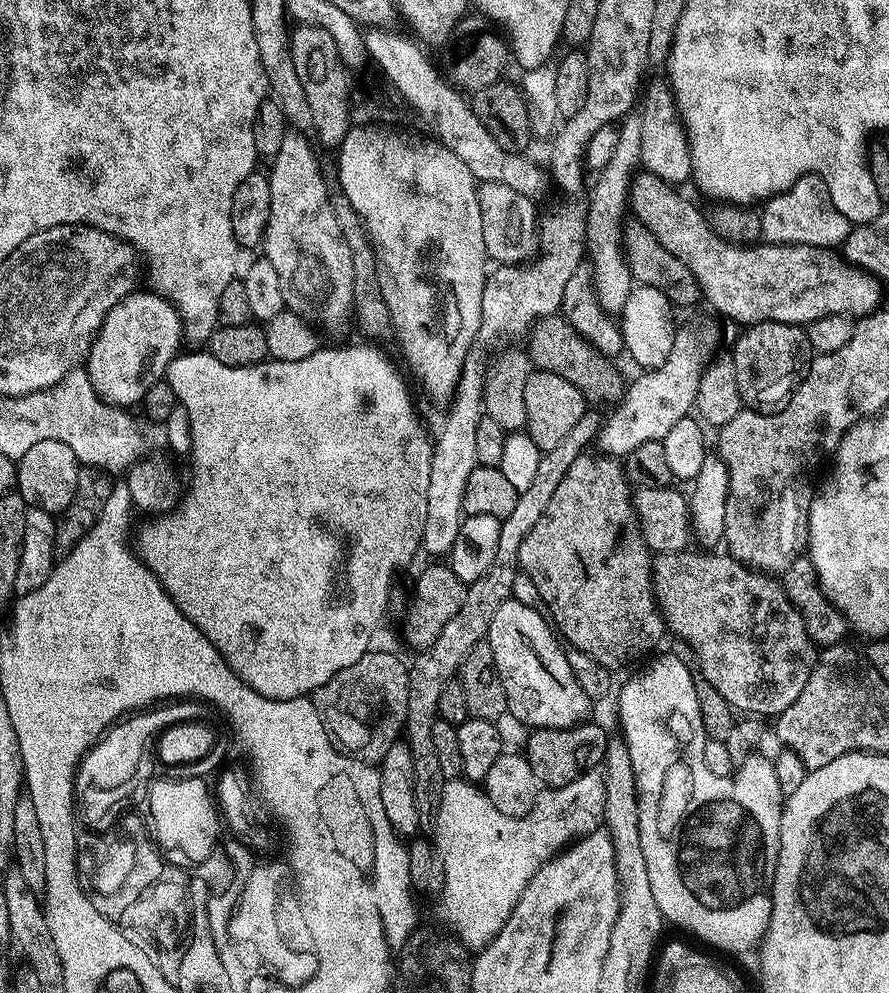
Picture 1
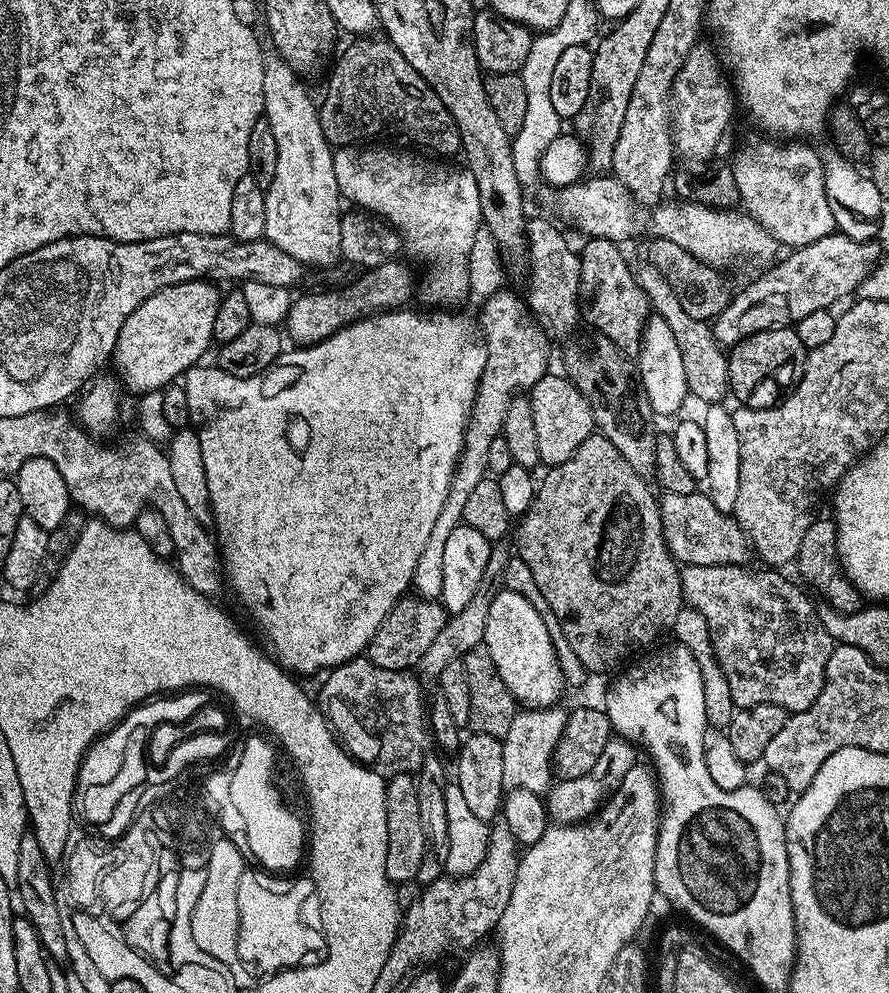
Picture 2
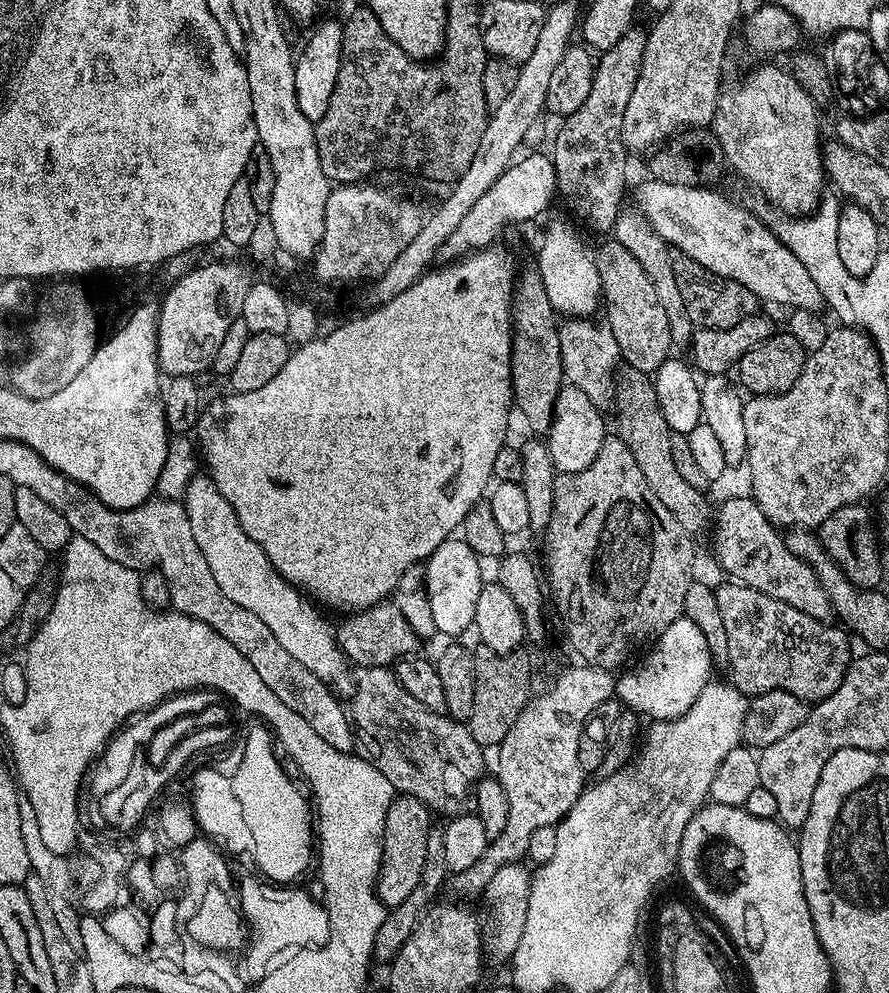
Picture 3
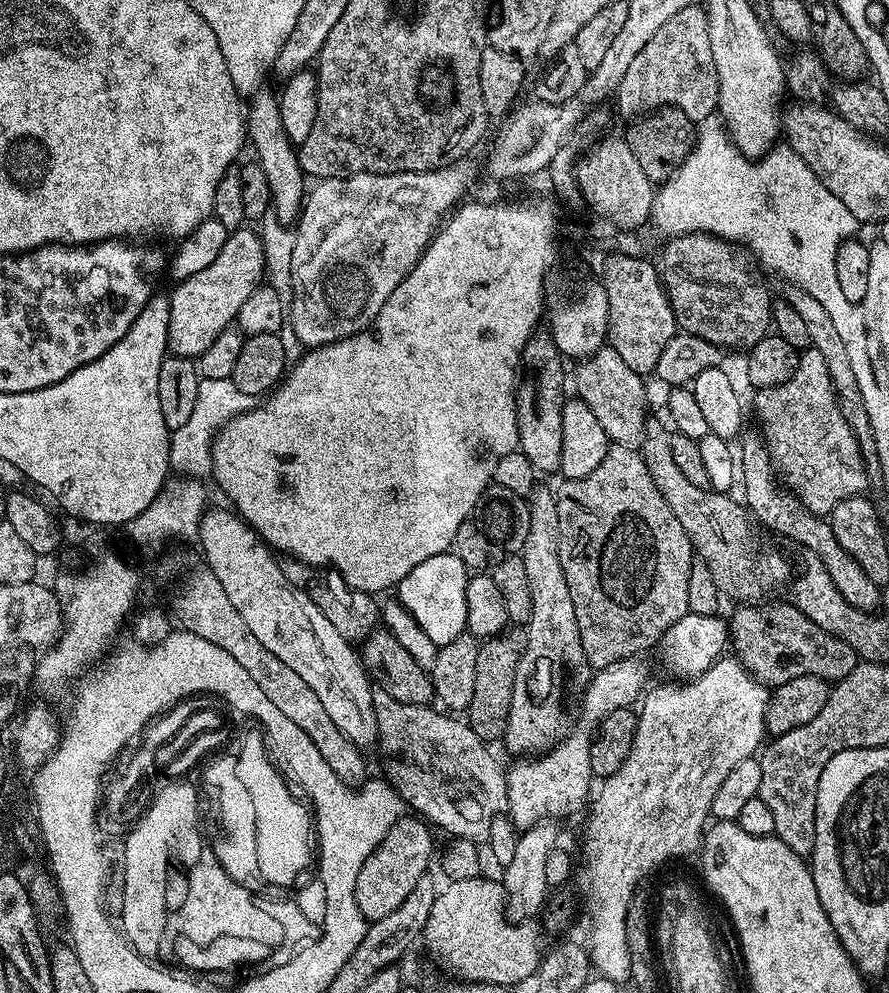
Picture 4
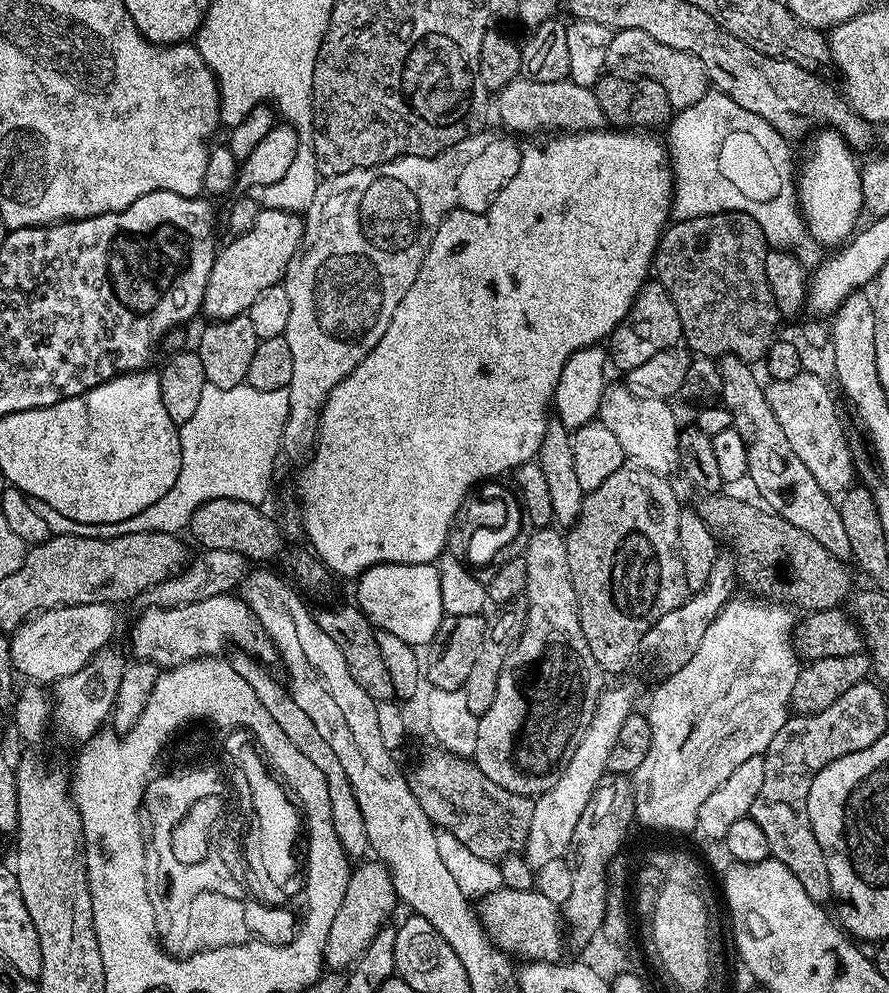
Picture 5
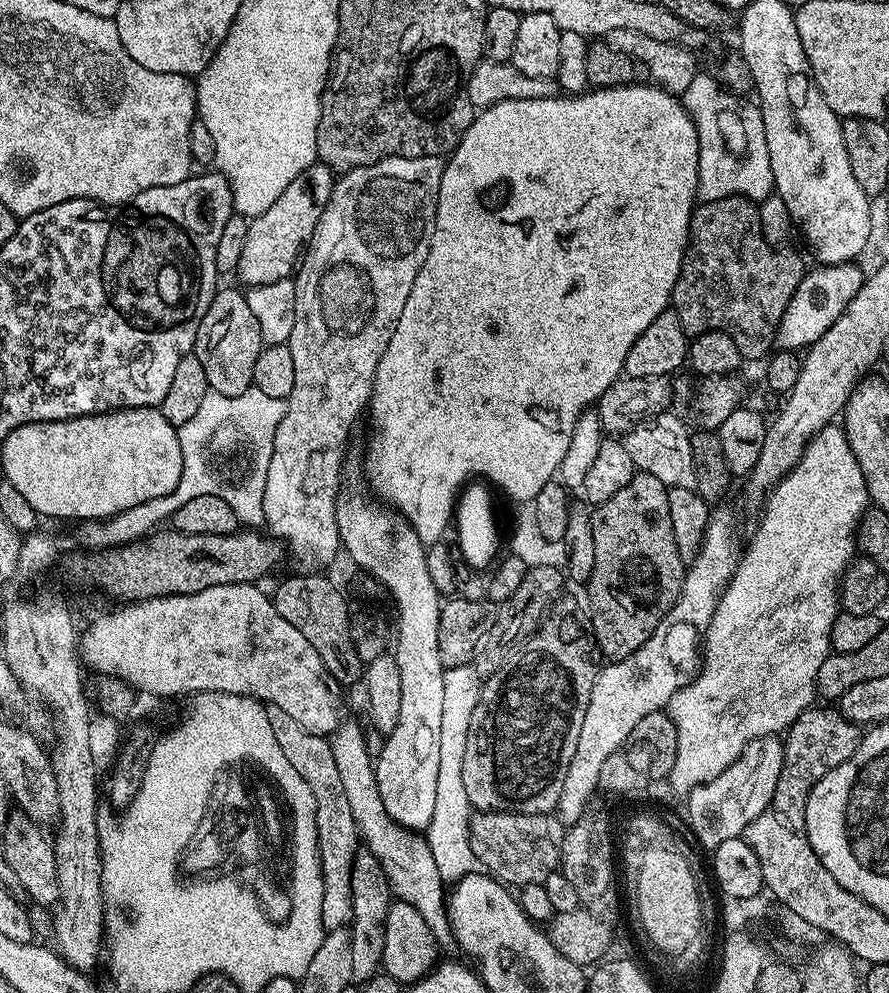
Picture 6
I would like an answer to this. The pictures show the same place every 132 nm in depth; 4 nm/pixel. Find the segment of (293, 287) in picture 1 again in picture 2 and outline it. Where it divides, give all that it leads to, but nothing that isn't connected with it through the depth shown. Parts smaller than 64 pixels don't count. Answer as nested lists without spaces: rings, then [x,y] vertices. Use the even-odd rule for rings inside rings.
[[[279,58],[269,59],[264,65],[264,81],[262,82],[262,90],[264,91],[264,114],[263,119],[270,122],[270,130],[274,130],[274,138],[278,142],[278,167],[274,169],[274,182],[270,182],[270,186],[264,193],[266,198],[266,230],[264,231],[264,239],[269,240],[278,250],[285,252],[291,260],[295,260],[297,265],[304,266],[309,264],[312,268],[328,268],[335,260],[341,259],[340,254],[340,217],[342,215],[342,197],[340,195],[340,187],[338,186],[338,178],[334,178],[334,162],[332,154],[333,145],[329,144],[324,137],[324,127],[320,124],[320,114],[318,111],[317,101],[312,101],[308,97],[308,92],[304,89],[305,81],[297,76],[296,71],[285,64]]]

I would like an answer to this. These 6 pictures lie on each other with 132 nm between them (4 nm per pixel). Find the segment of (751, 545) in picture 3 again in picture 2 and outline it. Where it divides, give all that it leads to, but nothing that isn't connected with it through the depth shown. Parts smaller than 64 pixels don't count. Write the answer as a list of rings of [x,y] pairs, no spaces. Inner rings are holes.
[[[703,491],[690,494],[664,492],[658,500],[662,534],[673,560],[687,566],[716,566],[718,564],[744,564],[750,556],[750,545],[744,532],[729,513],[718,510]]]

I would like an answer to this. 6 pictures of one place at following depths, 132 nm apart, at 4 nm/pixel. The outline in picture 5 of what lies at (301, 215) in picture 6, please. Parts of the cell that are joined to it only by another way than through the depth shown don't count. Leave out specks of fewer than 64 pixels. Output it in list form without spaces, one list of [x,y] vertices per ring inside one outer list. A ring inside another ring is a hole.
[[[261,207],[254,226],[246,234],[229,239],[229,244],[217,251],[206,282],[203,315],[208,315],[209,321],[245,315],[262,290],[270,290],[270,286],[283,281],[290,258],[294,258],[303,238],[304,221],[297,213]]]

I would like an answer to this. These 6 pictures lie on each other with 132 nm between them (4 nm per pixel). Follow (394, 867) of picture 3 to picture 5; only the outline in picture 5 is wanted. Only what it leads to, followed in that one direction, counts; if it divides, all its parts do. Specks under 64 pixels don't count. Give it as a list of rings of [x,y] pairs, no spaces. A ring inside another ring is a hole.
[[[360,862],[352,868],[352,877],[346,882],[346,894],[342,894],[342,904],[338,905],[338,914],[334,914],[334,923],[330,925],[330,935],[326,938],[324,962],[329,969],[346,970],[370,946],[374,934],[389,923],[388,915],[398,908],[396,887],[392,873],[385,864]]]

